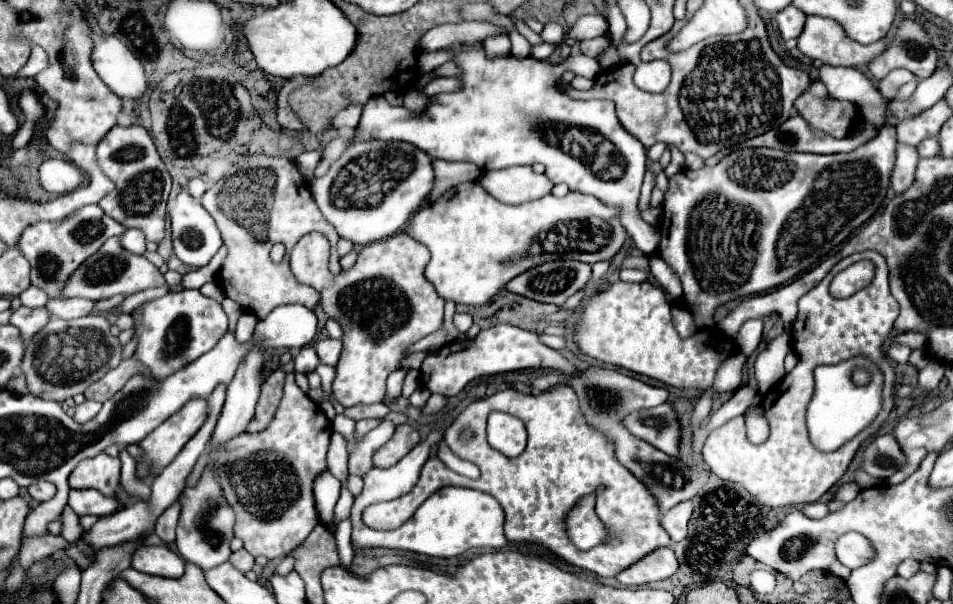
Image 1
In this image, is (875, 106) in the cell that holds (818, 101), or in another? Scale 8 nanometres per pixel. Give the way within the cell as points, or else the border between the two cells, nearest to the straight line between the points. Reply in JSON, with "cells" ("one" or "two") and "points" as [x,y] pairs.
{"cells":"two","points":[[819,80],[826,85],[828,96],[836,100],[855,103],[860,113],[860,119]]}

